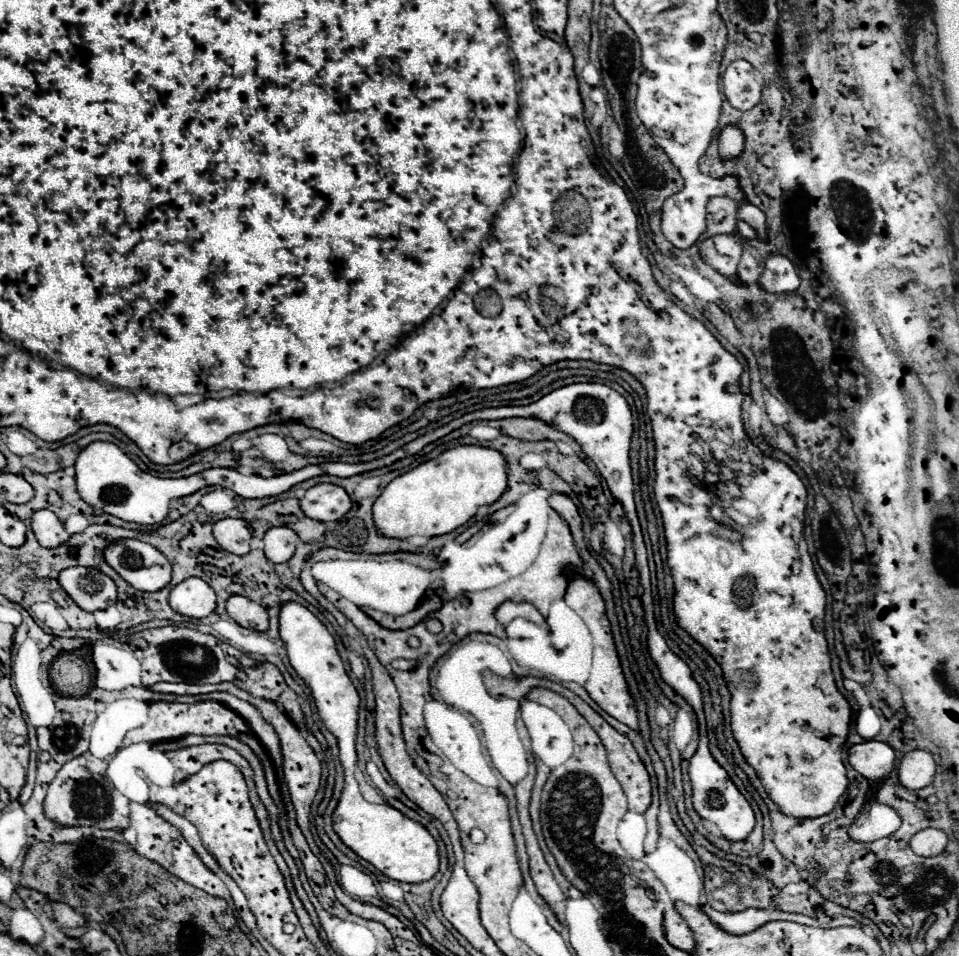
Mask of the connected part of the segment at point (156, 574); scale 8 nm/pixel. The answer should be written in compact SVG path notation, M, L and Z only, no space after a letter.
M118 540L104 550L104 560L136 590L158 592L172 578L168 558L140 540Z

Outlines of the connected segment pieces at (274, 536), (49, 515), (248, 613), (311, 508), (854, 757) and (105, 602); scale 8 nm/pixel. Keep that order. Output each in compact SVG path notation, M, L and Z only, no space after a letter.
M270 528L264 536L264 554L270 562L288 562L296 550L298 536L290 528Z
M48 510L34 512L32 532L34 532L36 540L40 542L40 546L44 546L44 548L56 548L70 538L70 534L66 532L66 528L58 520L58 516L54 512L48 512Z
M230 596L226 600L226 612L242 628L252 628L252 630L258 630L258 632L268 630L266 610L246 596Z
M316 484L306 490L304 498L300 500L300 508L312 520L334 522L352 508L352 500L346 490L336 484Z
M866 740L862 744L854 744L848 750L850 766L868 778L872 784L882 782L890 770L894 768L894 750L886 742Z
M66 568L60 572L58 582L66 594L86 612L104 610L116 602L116 584L96 568Z

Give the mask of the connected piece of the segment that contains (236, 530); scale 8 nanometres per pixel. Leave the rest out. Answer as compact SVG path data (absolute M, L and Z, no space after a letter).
M224 518L214 524L214 538L226 552L242 556L250 552L252 528L240 518Z

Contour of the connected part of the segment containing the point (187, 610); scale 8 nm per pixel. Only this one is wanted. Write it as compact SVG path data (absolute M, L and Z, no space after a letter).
M186 578L172 588L168 604L186 618L206 618L216 608L216 594L202 578Z

